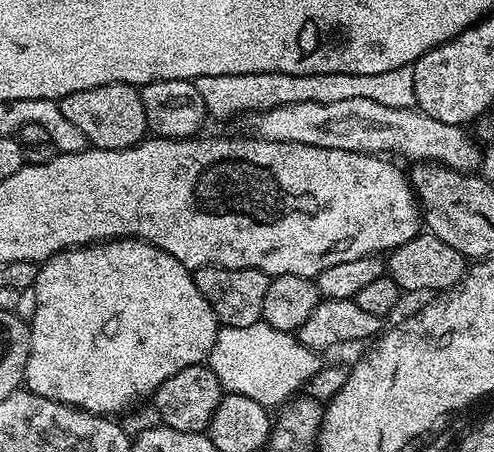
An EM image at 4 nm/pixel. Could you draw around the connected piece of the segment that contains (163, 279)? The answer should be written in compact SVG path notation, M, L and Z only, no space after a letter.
M113 238L109 242L97 242L89 246L76 246L73 250L62 250L60 254L54 254L39 266L39 275L33 289L37 296L37 308L35 315L29 320L31 351L23 373L26 389L49 400L67 402L70 406L76 406L78 410L88 410L90 414L119 416L117 414L129 409L134 402L139 402L142 398L150 399L156 388L165 384L169 376L181 372L181 368L206 363L220 330L213 308L209 308L205 296L197 292L194 273L182 266L173 256L169 256L169 252L139 238Z

